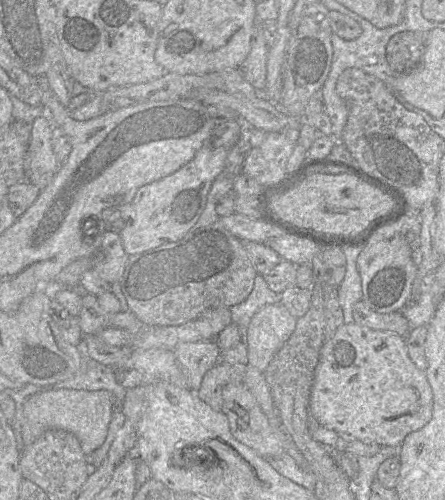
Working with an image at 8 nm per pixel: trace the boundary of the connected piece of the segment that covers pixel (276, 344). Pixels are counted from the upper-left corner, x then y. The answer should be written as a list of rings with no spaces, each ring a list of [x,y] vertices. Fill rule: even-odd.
[[[282,304],[261,308],[251,319],[247,333],[248,365],[265,372],[276,354],[290,339],[297,318]]]

